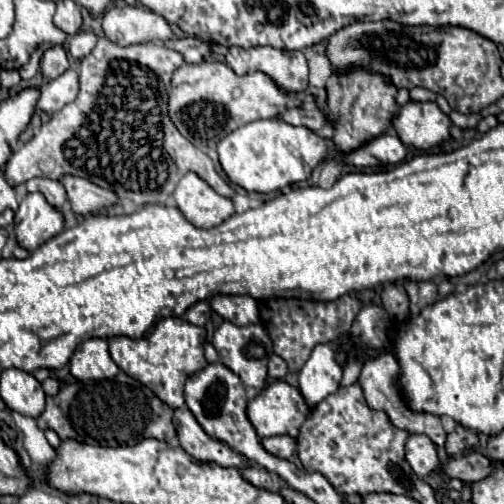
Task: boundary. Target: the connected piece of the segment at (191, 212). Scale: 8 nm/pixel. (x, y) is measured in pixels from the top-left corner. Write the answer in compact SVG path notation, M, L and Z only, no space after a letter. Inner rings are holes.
M194 172L182 176L174 190L174 200L186 220L198 228L214 228L234 214L232 200L220 196Z

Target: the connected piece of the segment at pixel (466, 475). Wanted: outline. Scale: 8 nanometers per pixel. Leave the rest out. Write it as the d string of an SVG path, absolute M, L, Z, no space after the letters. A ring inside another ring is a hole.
M470 452L470 454L460 456L460 458L450 458L444 468L446 468L446 474L450 478L460 478L462 482L472 484L472 482L478 482L482 478L488 478L490 466L492 466L490 458L486 458L480 452Z

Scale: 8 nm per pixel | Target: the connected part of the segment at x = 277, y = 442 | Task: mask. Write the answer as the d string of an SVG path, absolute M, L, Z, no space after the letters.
M270 436L270 438L262 438L262 446L274 456L290 460L296 450L296 440L292 436Z

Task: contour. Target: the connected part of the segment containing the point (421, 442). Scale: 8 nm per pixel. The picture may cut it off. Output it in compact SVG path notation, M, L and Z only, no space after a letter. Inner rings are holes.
M412 434L406 442L406 460L410 462L412 470L424 478L438 468L438 454L434 442L424 434Z

